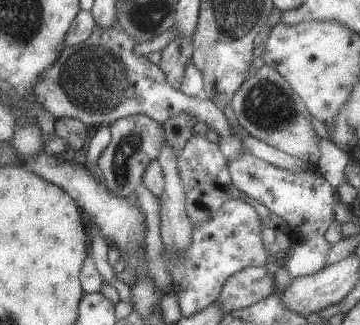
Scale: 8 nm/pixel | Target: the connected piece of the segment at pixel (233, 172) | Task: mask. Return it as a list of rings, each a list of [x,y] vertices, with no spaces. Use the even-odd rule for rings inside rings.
[[[249,153],[240,154],[228,162],[228,168],[234,186],[265,205],[271,213],[282,217],[290,225],[294,237],[297,237],[292,249],[283,255],[284,269],[292,279],[310,276],[328,265],[326,259],[332,244],[325,240],[325,231],[335,221],[333,205],[340,201],[336,187],[317,171],[292,172]]]

